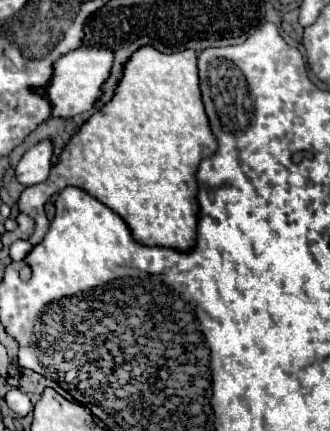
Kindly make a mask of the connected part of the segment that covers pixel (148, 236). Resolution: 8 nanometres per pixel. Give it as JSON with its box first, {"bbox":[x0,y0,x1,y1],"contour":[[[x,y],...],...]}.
{"bbox":[19,46,217,252],"contour":[[[145,46],[143,50],[137,50],[127,62],[125,76],[119,82],[113,100],[81,126],[79,134],[61,154],[59,164],[53,166],[51,176],[41,184],[23,190],[19,210],[29,214],[37,224],[29,242],[39,244],[49,230],[49,220],[45,216],[47,200],[67,186],[77,186],[89,192],[93,198],[101,200],[115,214],[119,214],[127,222],[135,242],[145,246],[163,246],[179,252],[189,252],[197,242],[199,220],[199,186],[195,174],[199,162],[203,158],[213,156],[215,150],[217,140],[209,128],[209,118],[205,114],[199,90],[197,54],[191,50],[177,54],[159,54],[157,50],[151,50],[151,46]]]}

